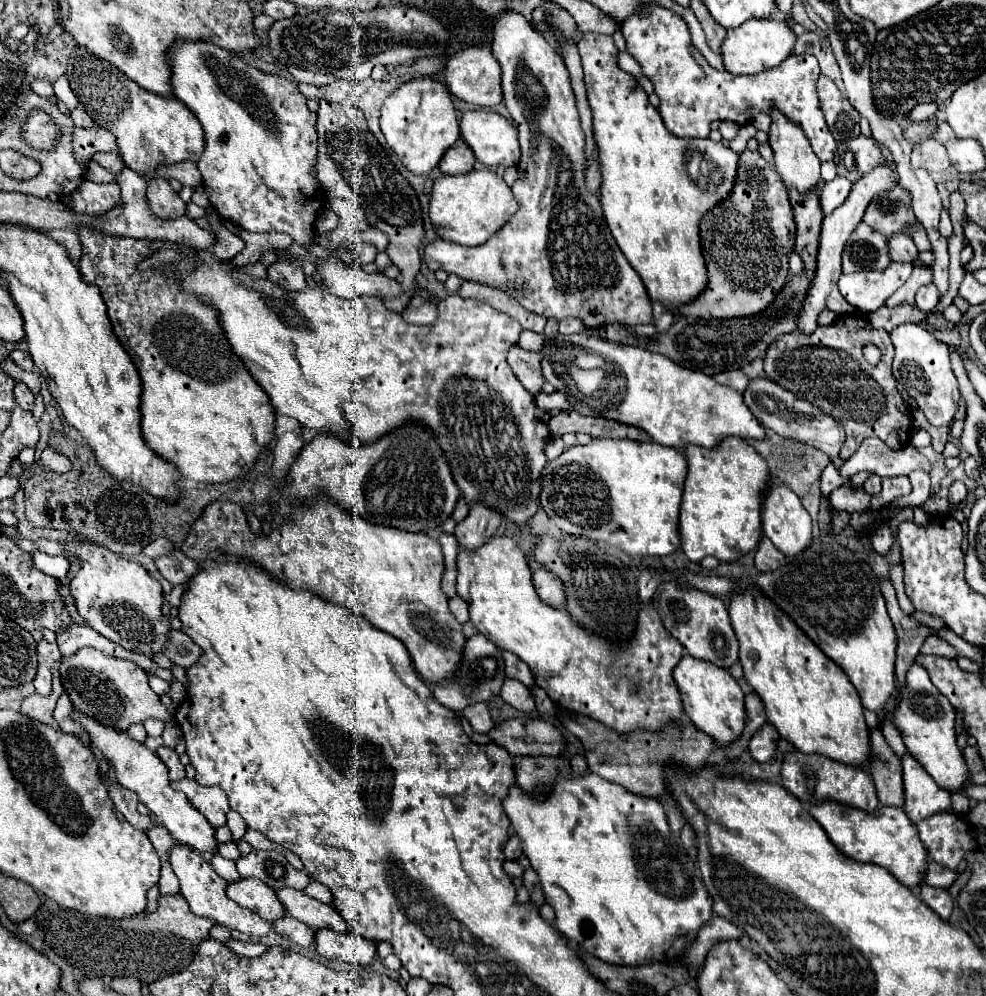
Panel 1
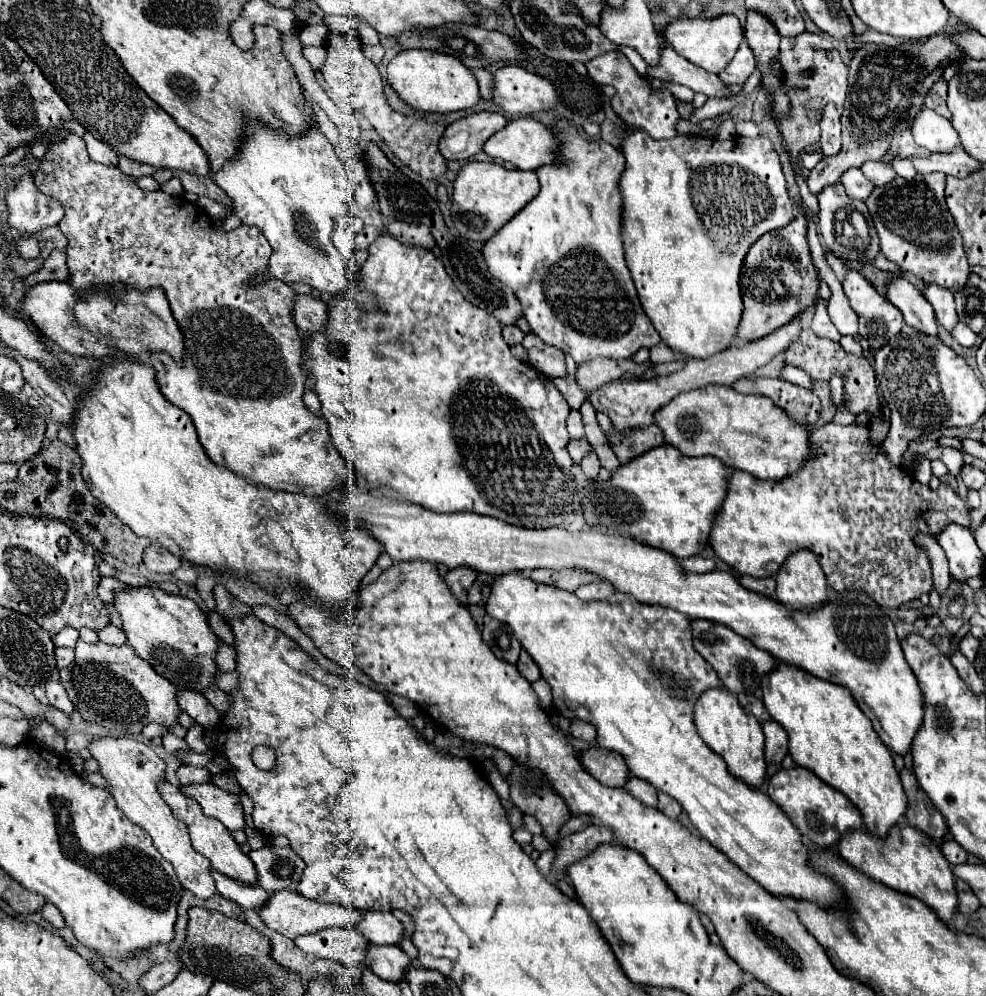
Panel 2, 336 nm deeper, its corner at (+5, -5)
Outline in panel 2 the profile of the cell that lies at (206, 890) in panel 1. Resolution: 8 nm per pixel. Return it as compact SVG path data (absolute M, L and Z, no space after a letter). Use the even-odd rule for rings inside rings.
M100 735L96 739L90 739L88 751L98 761L98 771L108 781L112 789L110 795L114 797L116 805L124 811L124 815L130 821L140 825L152 837L154 847L166 859L170 859L182 887L202 899L216 895L214 879L210 875L210 861L192 847L186 825L172 815L172 809L158 793L158 783L166 781L166 761L158 753L154 753L154 749L148 743L142 743L132 737Z

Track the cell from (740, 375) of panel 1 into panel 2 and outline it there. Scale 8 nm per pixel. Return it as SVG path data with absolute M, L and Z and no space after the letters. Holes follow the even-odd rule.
M790 365L784 367L782 379L790 381L790 383L796 383L796 385L800 385L800 387L806 387L806 389L812 389L812 385L814 385L812 377L806 375L804 369L796 369L796 367L790 367Z

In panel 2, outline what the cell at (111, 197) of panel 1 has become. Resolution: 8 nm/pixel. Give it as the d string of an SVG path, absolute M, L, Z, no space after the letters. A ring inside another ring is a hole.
M68 135L62 143L58 145L50 145L42 163L40 163L40 169L34 173L34 185L54 197L56 201L62 203L64 207L64 217L62 221L58 223L58 227L62 229L62 233L66 235L68 239L68 247L66 247L66 255L68 255L68 269L70 269L70 285L78 287L78 289L90 289L90 287L104 287L104 289L110 289L112 285L124 285L124 287L132 287L132 289L138 289L138 291L146 291L150 287L156 287L160 285L166 295L168 295L168 301L170 301L170 307L172 307L172 313L184 333L184 345L186 345L186 355L182 359L182 367L174 363L174 359L166 353L152 353L150 355L150 361L156 369L156 379L158 379L158 385L160 385L160 391L166 395L166 399L174 405L178 405L180 409L184 409L190 417L192 417L192 423L198 431L198 439L202 443L202 447L206 449L208 457L214 461L214 463L220 463L222 467L226 469L232 469L236 475L242 475L244 479L252 481L254 485L264 485L268 489L274 489L274 491L286 491L286 493L300 493L300 495L318 495L318 497L324 497L332 491L342 491L350 485L356 485L358 477L356 477L356 471L348 465L348 461L336 451L336 447L332 445L332 439L330 439L330 433L328 433L328 423L324 417L320 415L314 415L302 401L302 395L304 395L304 385L306 385L306 379L308 379L308 371L302 367L304 365L304 341L300 337L300 331L292 319L292 305L296 301L296 293L292 291L292 287L284 281L278 281L278 279L268 279L260 285L254 285L254 287L246 287L246 279L252 277L252 275L260 275L266 271L266 265L268 265L268 257L272 253L272 247L268 245L266 237L262 235L262 231L254 225L240 225L232 231L218 231L212 227L212 219L208 217L206 211L202 211L198 205L190 203L184 199L184 195L168 195L164 191L144 191L136 185L136 179L134 177L128 177L124 175L118 167L106 167L106 165L100 165L96 161L90 159L88 151L86 151L86 143L78 137L78 135Z

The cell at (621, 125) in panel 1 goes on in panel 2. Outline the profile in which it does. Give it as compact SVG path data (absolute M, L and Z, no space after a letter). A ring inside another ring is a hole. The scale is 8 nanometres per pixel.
M622 131L622 153L626 157L626 169L620 177L620 189L622 189L622 201L624 201L624 249L626 249L626 261L628 269L632 273L640 303L644 313L650 317L652 325L660 333L662 341L674 349L684 353L686 357L694 359L706 359L714 353L720 353L734 345L734 337L738 333L738 323L742 319L742 291L740 291L740 271L744 257L752 243L756 243L764 233L776 231L786 227L794 215L792 215L792 199L786 189L786 179L782 173L782 165L778 159L778 153L772 145L772 141L766 135L758 137L734 137L728 141L718 141L714 137L700 137L700 135L676 135L674 139L666 141L654 141L652 137L646 137L646 133L626 133Z

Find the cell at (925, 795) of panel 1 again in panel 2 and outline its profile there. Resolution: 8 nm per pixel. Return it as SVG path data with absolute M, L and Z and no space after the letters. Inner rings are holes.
M948 835L946 837L946 841L940 845L940 849L942 849L942 853L944 853L944 857L952 863L952 865L958 865L958 863L964 863L966 861L966 857L968 857L968 853Z

